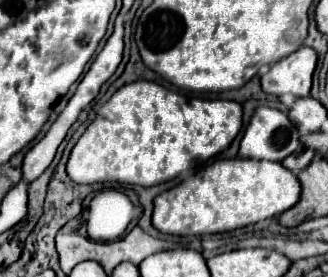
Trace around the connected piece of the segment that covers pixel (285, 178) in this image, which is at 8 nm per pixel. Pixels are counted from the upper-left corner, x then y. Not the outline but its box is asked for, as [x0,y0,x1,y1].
[152,160,300,236]

